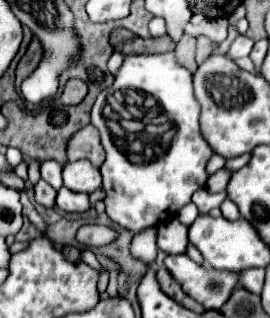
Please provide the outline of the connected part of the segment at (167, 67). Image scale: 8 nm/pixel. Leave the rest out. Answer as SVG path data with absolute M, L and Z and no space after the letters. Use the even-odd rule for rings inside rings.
M174 53L126 55L114 85L110 89L104 89L92 107L92 125L96 125L96 129L100 131L102 145L106 149L106 161L100 167L100 173L104 177L102 189L106 191L106 215L120 227L136 233L144 227L160 225L168 221L168 217L174 217L176 211L180 211L184 205L188 205L192 201L194 191L204 189L208 181L206 163L214 155L214 151L212 147L208 147L208 143L204 143L204 135L200 135L200 103L196 103L192 73L176 61ZM130 107L138 107L142 109L142 113L148 113L150 117L158 117L158 123L148 127L144 115L136 119L130 113ZM128 117L140 121L142 131L134 133L132 137L120 137L120 121Z

